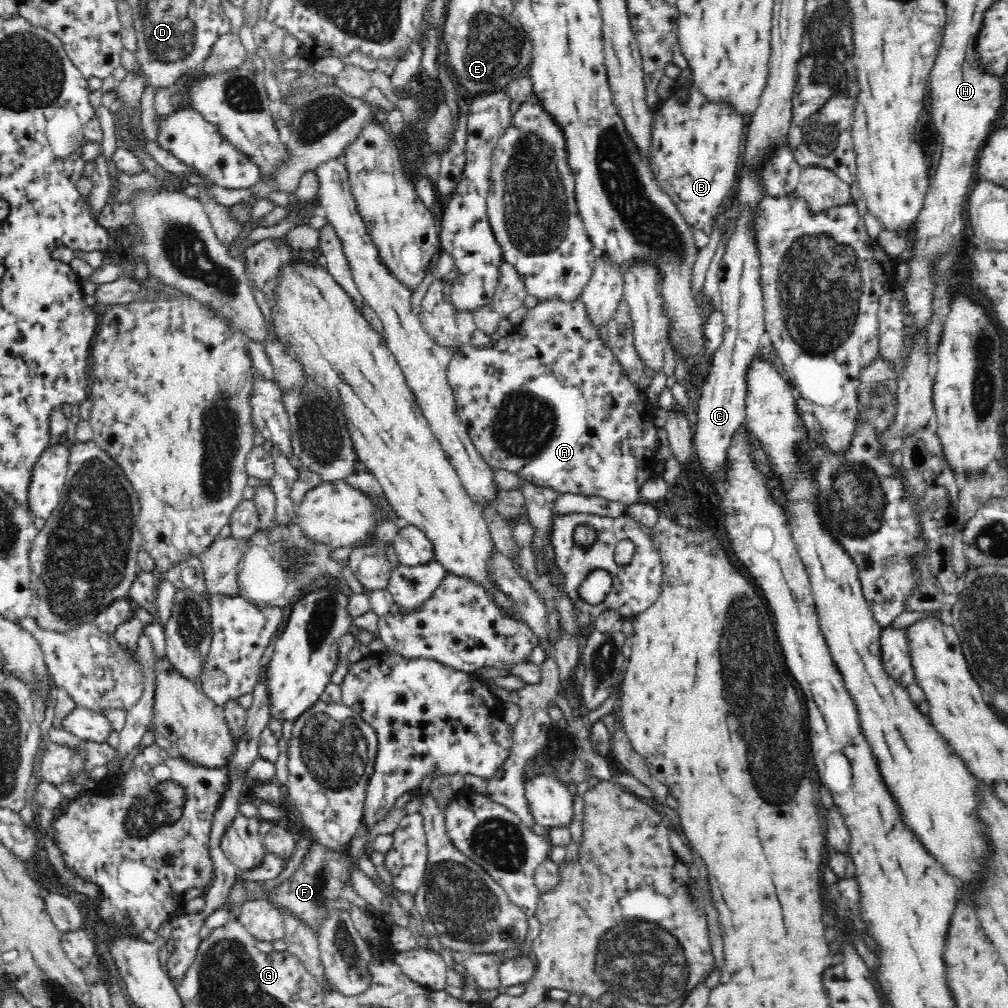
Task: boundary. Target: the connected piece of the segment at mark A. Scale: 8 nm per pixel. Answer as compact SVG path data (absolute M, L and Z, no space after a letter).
M581 296L569 301L564 301L564 299L539 301L534 308L527 310L521 323L504 338L501 345L475 347L472 343L464 344L450 359L447 381L452 387L455 405L462 423L466 425L468 436L492 469L508 469L519 475L520 479L530 480L536 486L553 488L558 493L596 495L627 506L642 500L640 486L648 480L653 480L654 476L658 476L661 472L661 470L656 470L656 460L650 460L656 456L654 452L658 446L658 436L656 436L658 429L650 426L650 440L644 438L648 436L648 416L644 416L648 399L640 392L638 385L626 375L618 357L614 355L614 351L604 339L602 330L592 323Z

